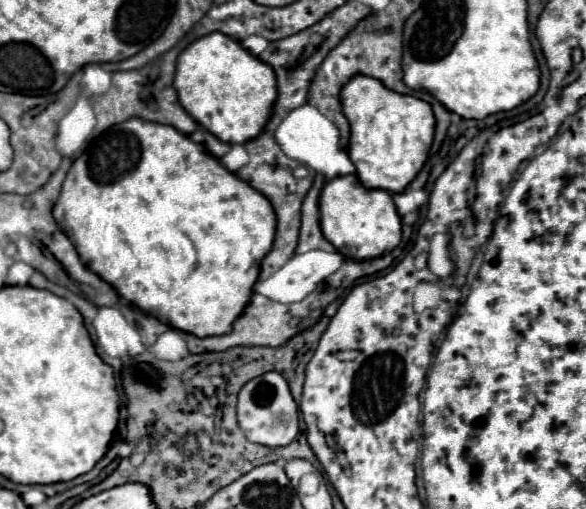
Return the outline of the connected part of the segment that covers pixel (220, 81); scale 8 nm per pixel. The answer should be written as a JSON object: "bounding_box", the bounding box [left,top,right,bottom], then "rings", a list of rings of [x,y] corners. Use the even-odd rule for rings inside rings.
{"bounding_box":[175,33,277,145],"rings":[[[209,33],[197,39],[179,55],[175,89],[179,103],[199,125],[217,139],[239,145],[261,133],[277,97],[277,81],[271,65],[259,61],[239,41],[223,33]]]}

